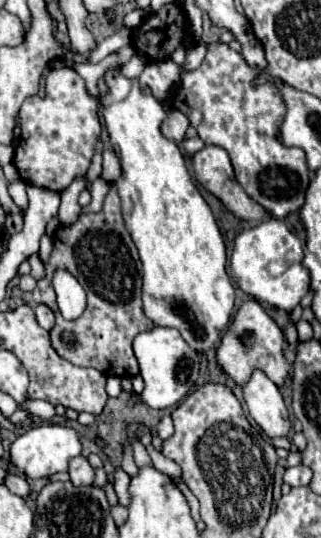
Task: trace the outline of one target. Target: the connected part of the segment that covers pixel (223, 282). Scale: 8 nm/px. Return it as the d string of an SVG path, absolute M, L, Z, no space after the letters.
M107 71L105 77L109 93L101 97L101 111L107 123L111 147L117 153L123 169L121 177L117 179L123 219L143 263L143 311L157 327L177 329L191 349L207 353L227 329L235 305L235 289L225 273L227 255L223 237L209 205L197 191L187 171L177 143L163 137L159 129L165 119L165 105L161 105L149 89L141 89L137 79L127 79L121 75L113 77L113 71Z

